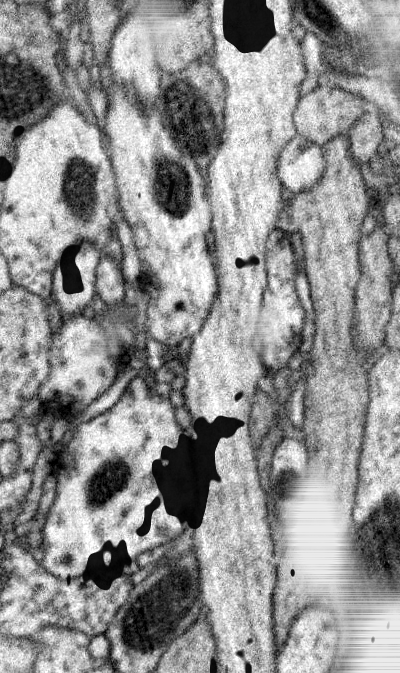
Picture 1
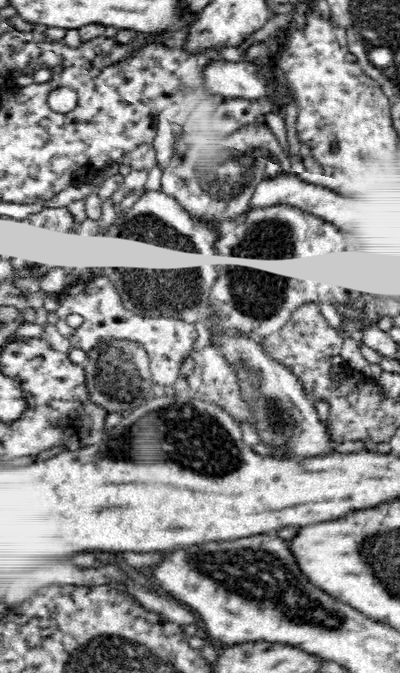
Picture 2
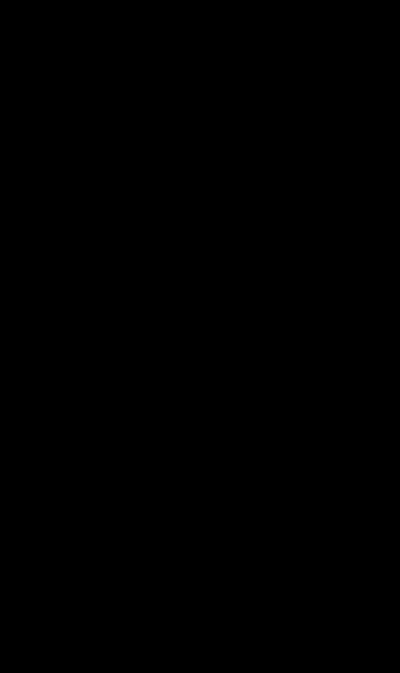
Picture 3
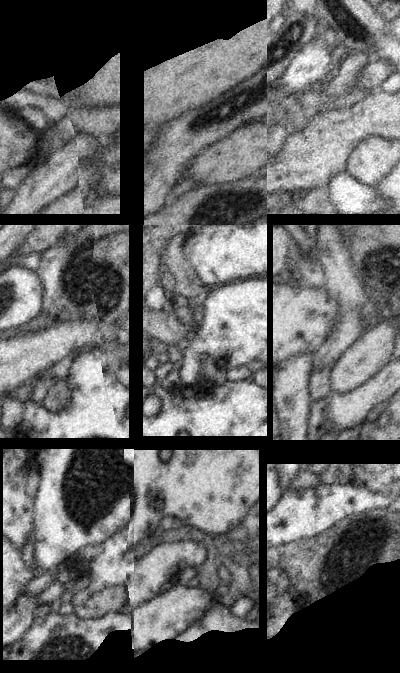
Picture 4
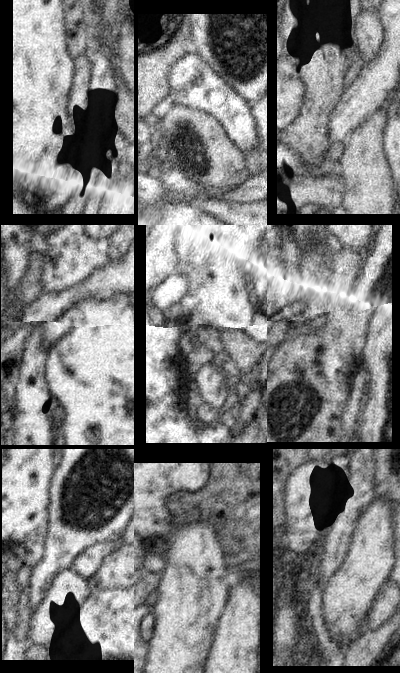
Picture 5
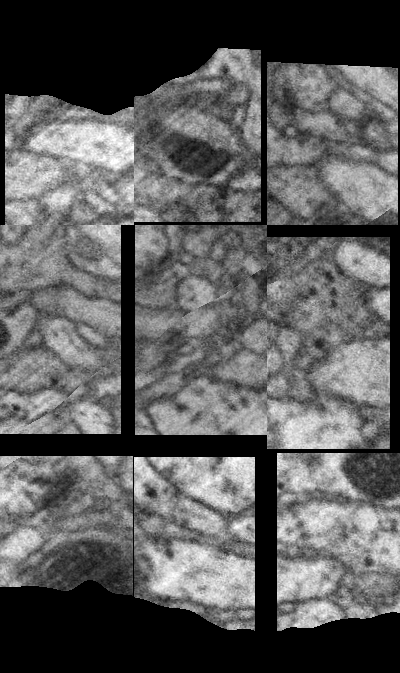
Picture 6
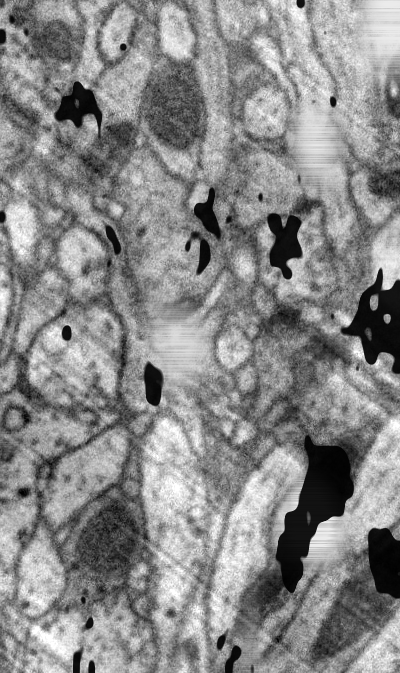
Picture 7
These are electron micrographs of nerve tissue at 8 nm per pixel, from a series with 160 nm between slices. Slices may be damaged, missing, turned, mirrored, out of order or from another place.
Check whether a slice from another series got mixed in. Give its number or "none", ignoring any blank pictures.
2

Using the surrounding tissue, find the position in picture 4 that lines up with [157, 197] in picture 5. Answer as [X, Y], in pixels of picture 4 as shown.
[358, 307]

